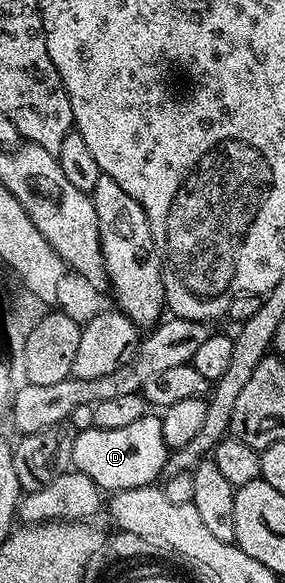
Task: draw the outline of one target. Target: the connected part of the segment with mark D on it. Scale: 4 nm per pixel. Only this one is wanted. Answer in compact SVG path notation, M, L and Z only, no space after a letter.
M146 414L138 418L138 422L130 422L130 426L121 426L118 430L91 427L77 431L72 437L71 467L86 474L86 478L93 480L105 493L111 494L149 487L159 477L169 453L170 449L162 438L160 416Z

